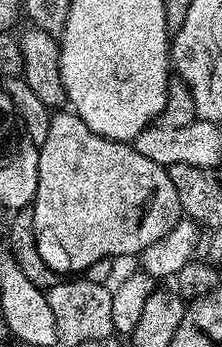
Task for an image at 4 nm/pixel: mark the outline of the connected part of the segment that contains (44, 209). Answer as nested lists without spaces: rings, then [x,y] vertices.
[[[71,110],[53,111],[50,131],[46,134],[46,142],[42,142],[38,147],[40,149],[38,154],[38,190],[30,207],[34,214],[38,254],[42,254],[42,262],[46,262],[46,266],[50,266],[50,270],[54,270],[57,274],[84,274],[87,273],[90,266],[94,266],[94,262],[112,260],[117,258],[116,256],[139,257],[140,253],[146,250],[146,246],[158,242],[158,238],[166,238],[166,234],[170,234],[170,230],[174,230],[176,223],[181,220],[182,213],[178,202],[178,190],[174,190],[174,182],[170,182],[167,167],[138,154],[138,150],[131,143],[102,138],[97,129],[86,123],[82,118],[78,118],[75,112]]]

